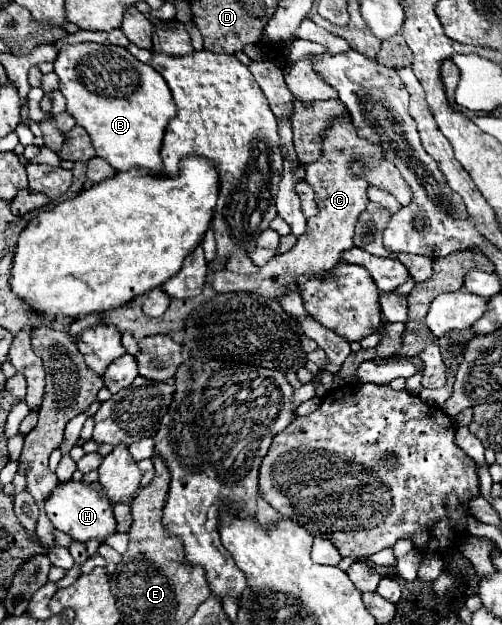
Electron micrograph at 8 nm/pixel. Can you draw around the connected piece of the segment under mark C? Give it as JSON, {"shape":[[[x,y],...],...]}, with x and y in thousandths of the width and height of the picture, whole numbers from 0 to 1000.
{"shape":[[[667,195],[643,218],[643,250],[608,269],[608,288],[627,307],[627,323],[635,339],[612,352],[612,368],[592,381],[592,390],[532,419],[508,438],[464,438],[456,432],[436,432],[416,442],[416,454],[432,467],[512,467],[528,477],[556,480],[568,467],[592,467],[596,445],[663,445],[663,432],[679,416],[683,400],[703,397],[707,358],[715,342],[731,333],[731,301],[735,294],[699,278],[695,259],[723,253],[727,259],[763,256],[763,240],[731,224],[719,224],[699,195]]]}

